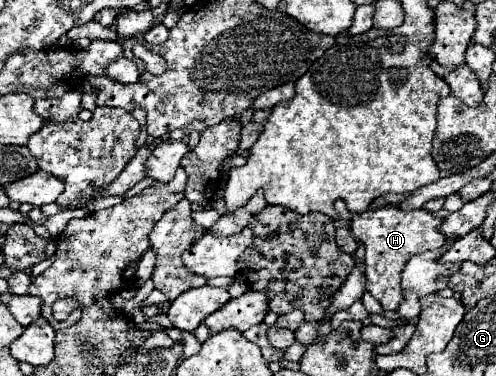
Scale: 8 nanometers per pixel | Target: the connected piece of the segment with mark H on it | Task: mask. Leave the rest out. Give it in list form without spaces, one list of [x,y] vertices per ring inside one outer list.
[[[386,205],[374,211],[368,209],[352,217],[352,233],[366,247],[366,289],[376,301],[380,301],[384,311],[396,311],[402,301],[400,273],[408,259],[412,255],[438,249],[446,243],[446,235],[440,235],[440,223],[442,219],[424,209],[402,211],[396,205]]]

